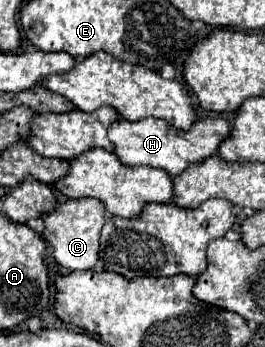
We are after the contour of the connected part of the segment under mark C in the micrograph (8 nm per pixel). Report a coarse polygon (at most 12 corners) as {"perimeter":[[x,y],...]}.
{"perimeter":[[58,202],[42,238],[56,264],[92,270],[98,262],[102,202]]}

